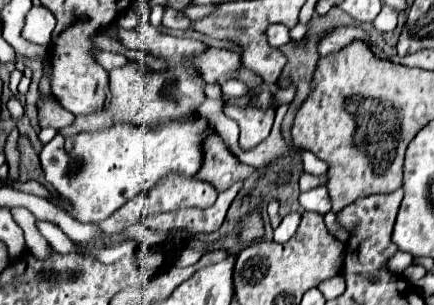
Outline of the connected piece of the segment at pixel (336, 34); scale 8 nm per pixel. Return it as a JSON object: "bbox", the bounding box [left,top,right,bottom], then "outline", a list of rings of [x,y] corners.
{"bbox":[317,27,369,55],"outline":[[[331,27],[317,43],[319,55],[327,55],[345,47],[351,39],[365,39],[369,43],[369,35],[361,27]]]}

